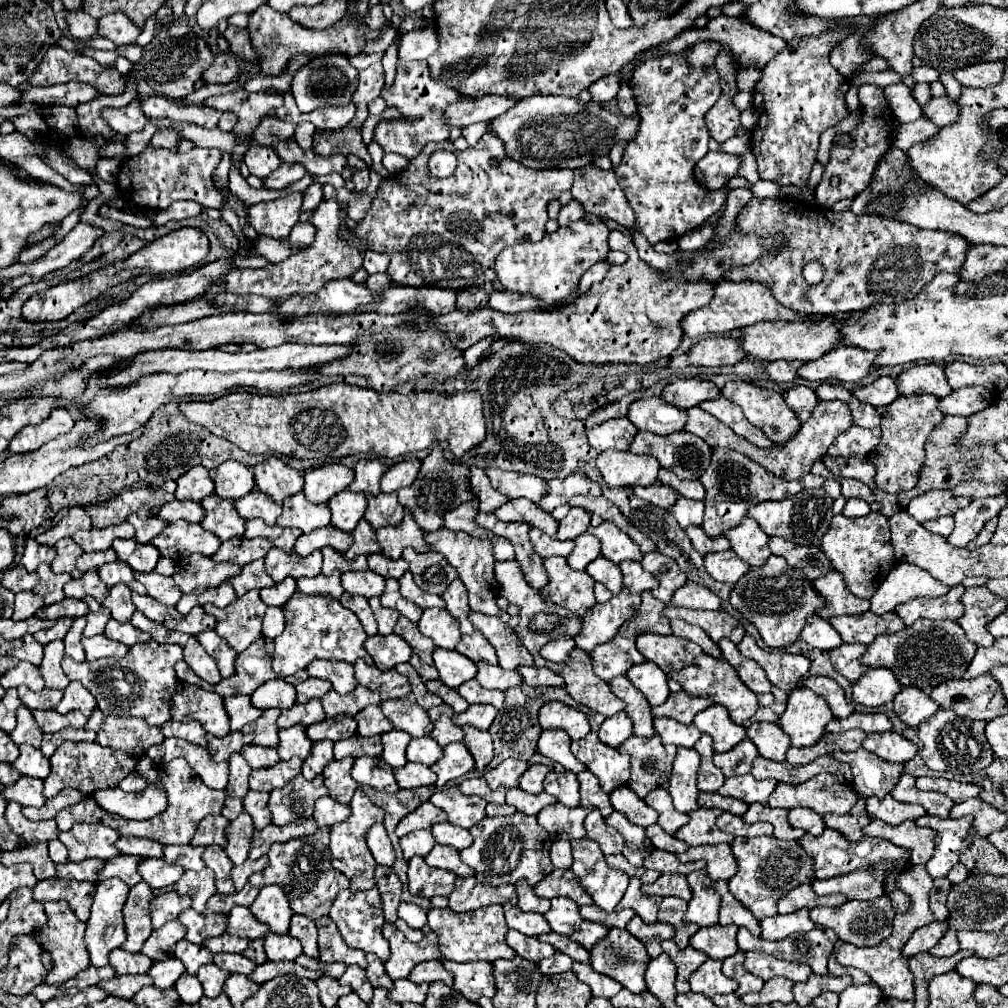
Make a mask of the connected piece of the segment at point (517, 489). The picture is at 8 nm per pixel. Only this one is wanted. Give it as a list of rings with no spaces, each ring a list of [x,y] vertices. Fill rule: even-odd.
[[[485,468],[485,474],[489,476],[493,488],[505,494],[510,500],[527,498],[531,502],[539,502],[541,496],[545,494],[545,480],[541,480],[539,476],[504,471],[498,468]]]

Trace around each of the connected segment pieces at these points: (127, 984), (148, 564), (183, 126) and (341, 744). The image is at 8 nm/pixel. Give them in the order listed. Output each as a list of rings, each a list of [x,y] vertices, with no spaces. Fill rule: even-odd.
[[[149,974],[143,976],[115,976],[111,980],[101,980],[99,988],[105,988],[109,994],[119,998],[133,998],[143,986],[151,986],[153,980]]]
[[[121,538],[113,542],[113,550],[123,562],[127,562],[137,572],[151,572],[161,556],[157,548],[153,548],[151,544],[143,546],[143,544],[137,544],[135,540],[121,540]]]
[[[159,120],[159,130],[161,128],[177,128],[183,132],[183,136],[187,140],[193,140],[195,146],[205,146],[205,148],[219,148],[225,152],[233,152],[233,144],[237,144],[237,136],[233,136],[233,132],[221,132],[219,128],[207,130],[207,128],[199,128],[195,124],[189,122],[169,122],[169,120]]]
[[[359,734],[347,738],[347,740],[337,740],[335,742],[335,760],[341,758],[361,758],[361,756],[381,756],[381,740],[379,736],[373,738],[363,738]]]

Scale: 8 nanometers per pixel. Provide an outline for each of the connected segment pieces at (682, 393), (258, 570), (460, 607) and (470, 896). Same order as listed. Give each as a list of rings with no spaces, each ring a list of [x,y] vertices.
[[[683,378],[667,384],[661,394],[669,404],[689,410],[703,400],[715,400],[719,396],[719,388],[709,380],[699,378]]]
[[[257,560],[257,562],[251,562],[247,566],[243,566],[241,574],[235,576],[233,580],[229,580],[237,592],[237,596],[243,596],[245,592],[257,588],[267,588],[267,586],[273,586],[275,582],[269,578],[269,574],[265,572],[265,564],[263,560]]]
[[[455,580],[443,594],[443,600],[447,604],[447,612],[451,616],[455,616],[461,624],[461,632],[463,634],[471,634],[473,626],[469,622],[469,606],[467,606],[467,588],[461,580]]]
[[[475,876],[457,878],[455,890],[449,894],[449,908],[453,912],[469,912],[489,904],[517,904],[517,892],[513,884],[507,886],[489,886],[481,884]]]

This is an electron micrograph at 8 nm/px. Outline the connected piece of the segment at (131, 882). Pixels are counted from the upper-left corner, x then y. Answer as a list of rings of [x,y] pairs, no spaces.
[[[121,854],[121,856],[117,856],[117,858],[113,858],[113,860],[109,860],[105,864],[105,868],[101,870],[99,880],[115,876],[115,878],[121,878],[127,886],[135,886],[135,884],[139,884],[143,880],[141,874],[137,872],[137,866],[139,866],[141,860],[143,860],[141,856],[125,856],[125,854]]]

